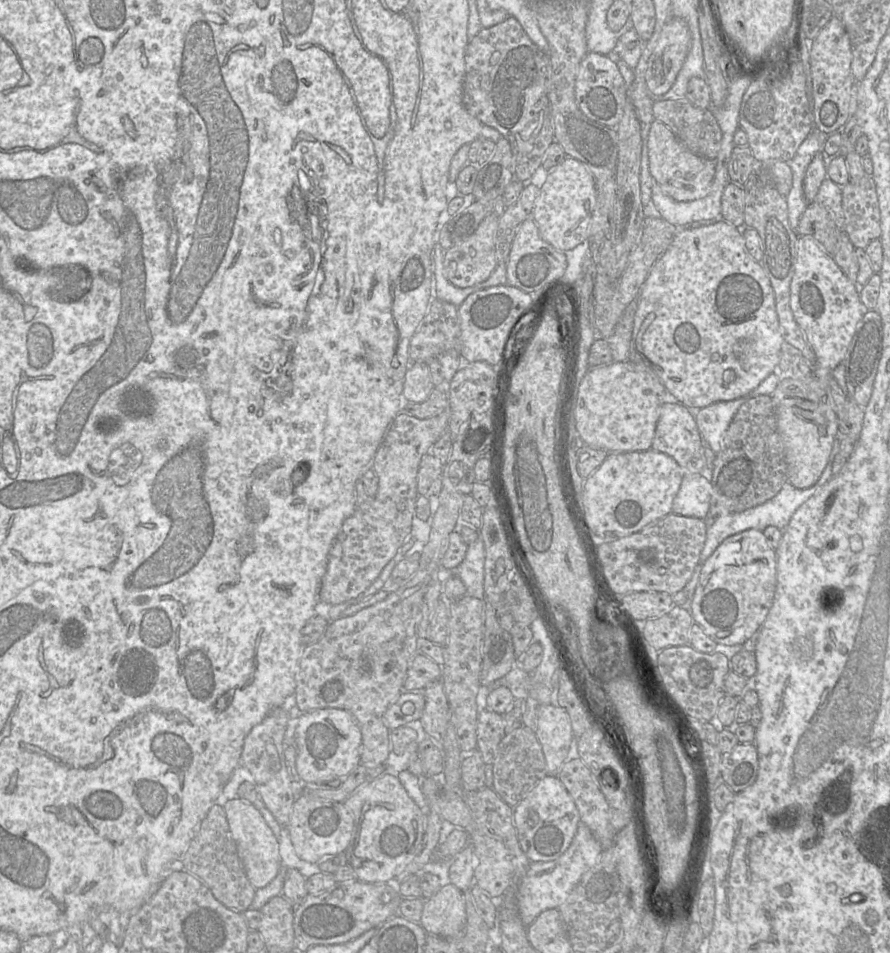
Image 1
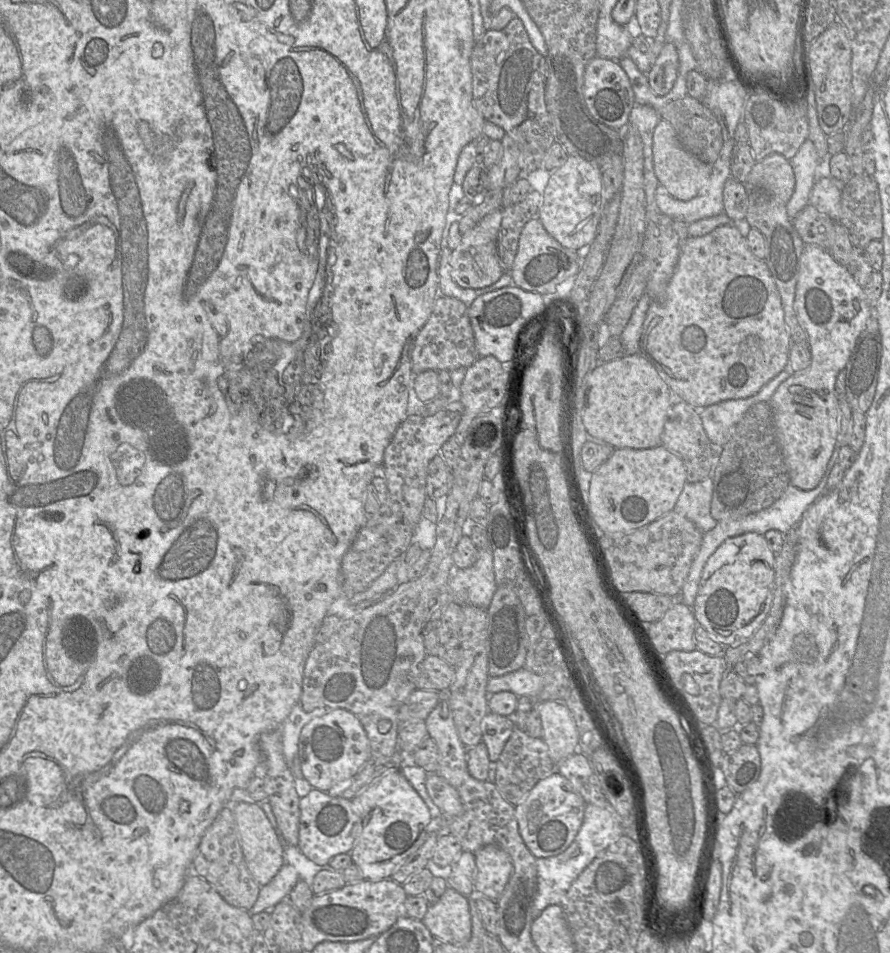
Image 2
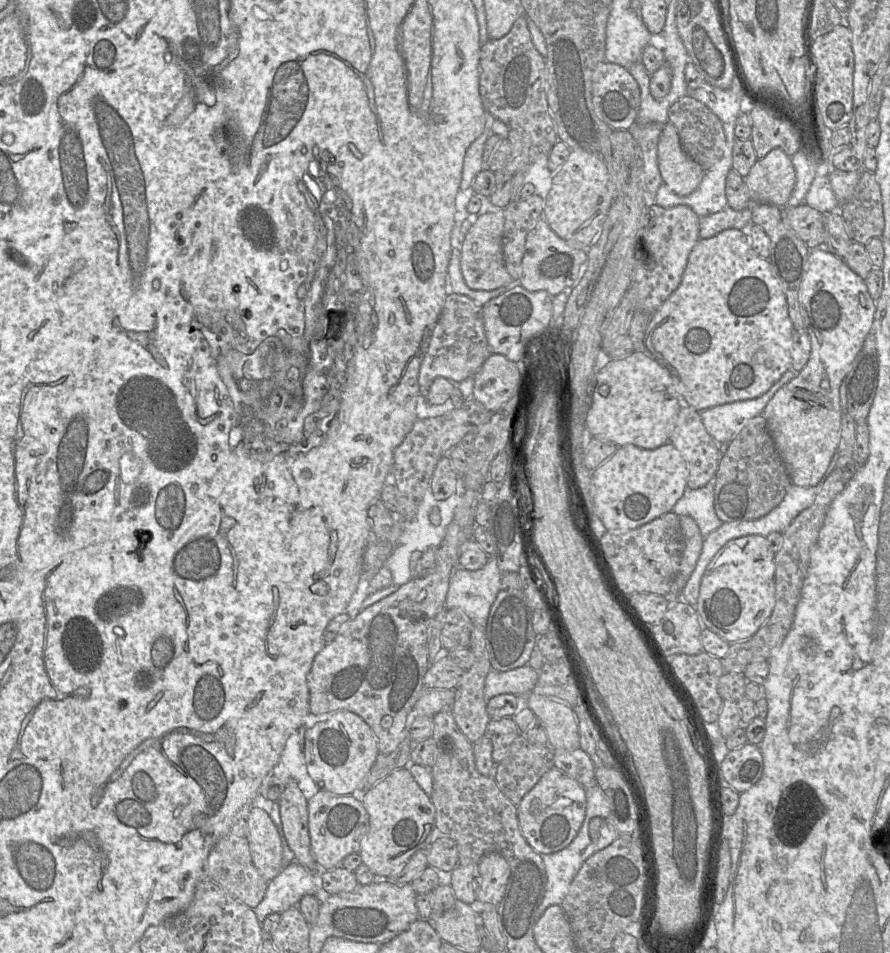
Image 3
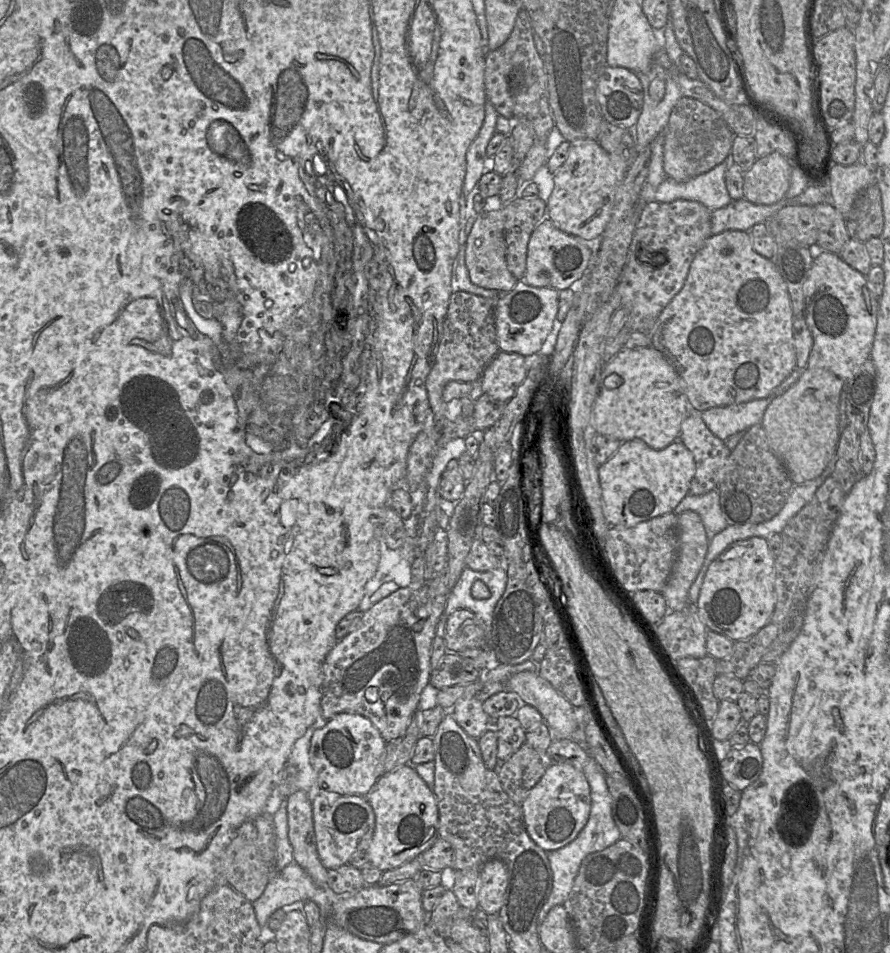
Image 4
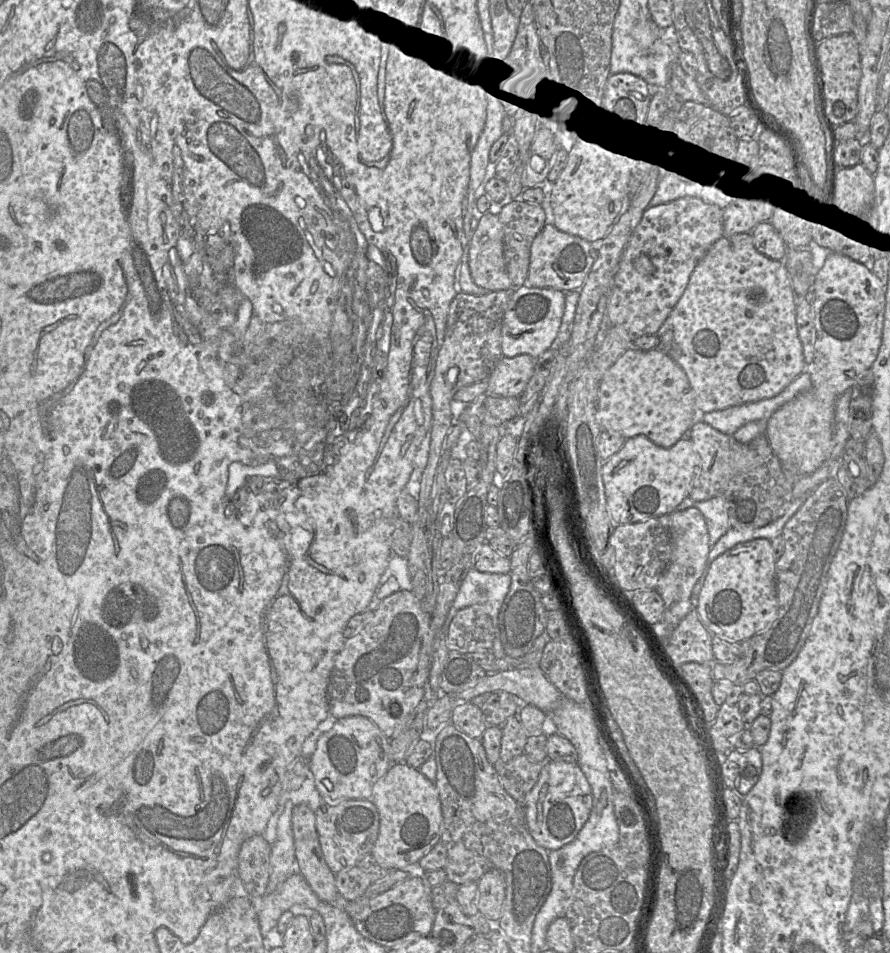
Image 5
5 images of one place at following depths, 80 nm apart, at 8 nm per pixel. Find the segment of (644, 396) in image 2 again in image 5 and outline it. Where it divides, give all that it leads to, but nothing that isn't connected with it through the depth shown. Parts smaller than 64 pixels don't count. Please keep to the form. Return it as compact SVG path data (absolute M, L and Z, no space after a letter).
M638 348L627 349L602 376L598 387L596 420L603 431L614 433L625 439L644 435L653 443L663 448L670 448L683 437L687 437L692 425L696 422L700 422L695 421L695 394L684 370L672 358L659 349L643 351Z

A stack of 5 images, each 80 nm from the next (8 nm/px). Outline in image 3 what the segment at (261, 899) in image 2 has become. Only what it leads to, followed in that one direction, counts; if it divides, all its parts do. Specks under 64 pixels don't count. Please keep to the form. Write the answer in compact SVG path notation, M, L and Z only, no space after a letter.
M294 860L268 882L263 899L253 910L261 923L269 914L282 913L297 906L305 895L322 901L330 894L321 887L320 873L309 871Z

